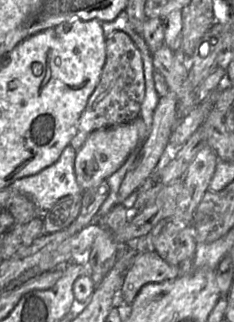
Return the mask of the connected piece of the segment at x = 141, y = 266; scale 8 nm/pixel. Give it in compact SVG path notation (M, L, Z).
M144 250L133 259L123 277L122 300L132 305L139 291L146 284L161 283L178 277L178 266L168 263L153 250Z

